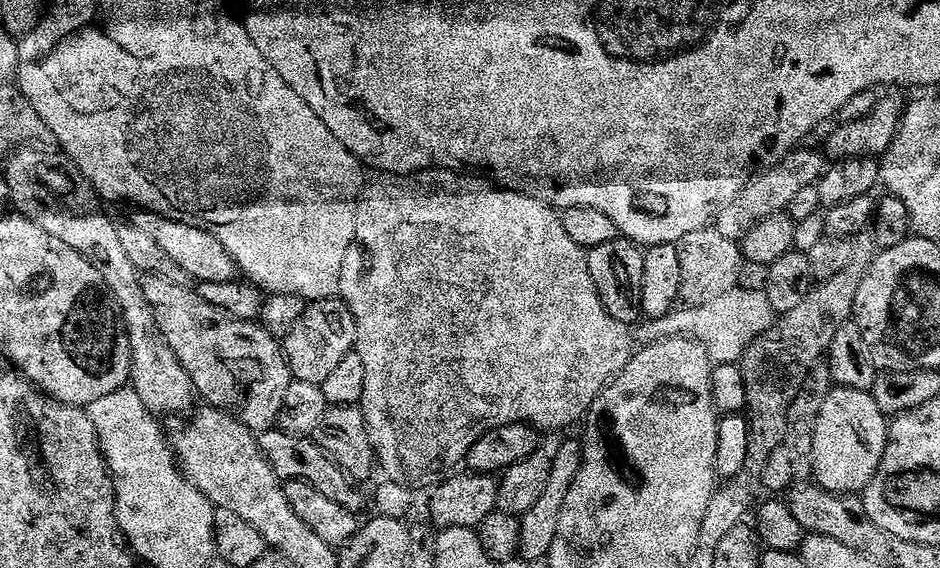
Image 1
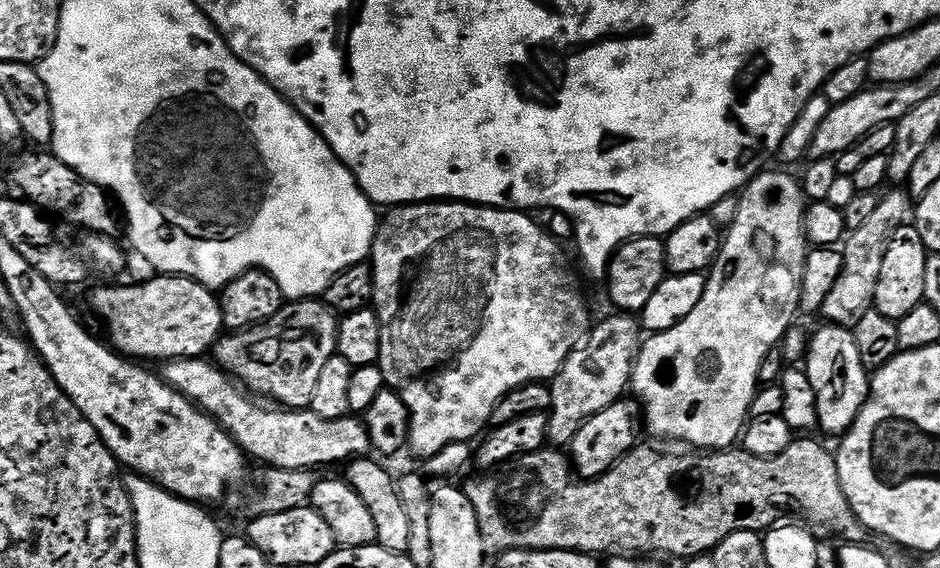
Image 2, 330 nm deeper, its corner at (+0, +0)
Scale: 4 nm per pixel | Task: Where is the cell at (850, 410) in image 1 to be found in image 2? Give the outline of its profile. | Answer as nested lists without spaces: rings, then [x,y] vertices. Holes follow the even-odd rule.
[[[825,323],[823,327],[811,333],[806,373],[816,395],[816,423],[819,430],[840,438],[852,429],[862,406],[868,401],[870,374],[862,366],[858,342],[854,342],[851,331],[836,324]]]

